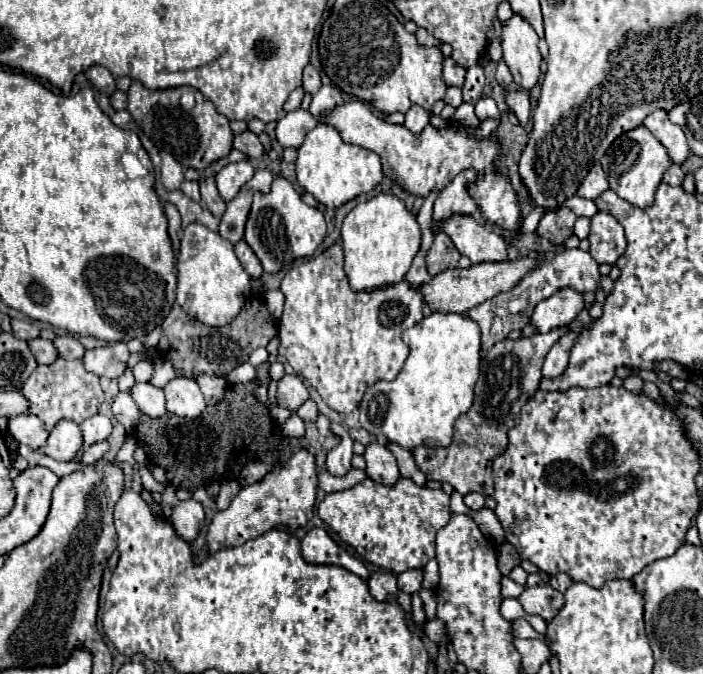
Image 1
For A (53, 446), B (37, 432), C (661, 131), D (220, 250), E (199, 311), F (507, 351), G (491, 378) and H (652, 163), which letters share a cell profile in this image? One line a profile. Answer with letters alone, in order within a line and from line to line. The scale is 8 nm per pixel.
A
B
C
D E
F G
H

